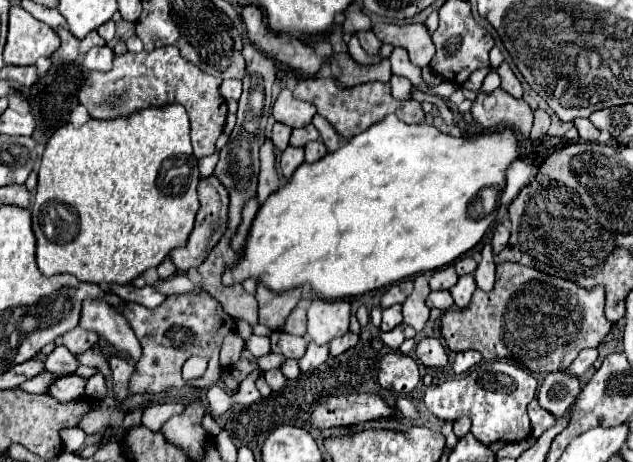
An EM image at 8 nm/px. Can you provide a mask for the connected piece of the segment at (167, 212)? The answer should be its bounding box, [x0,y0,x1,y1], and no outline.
[33,105,199,283]

